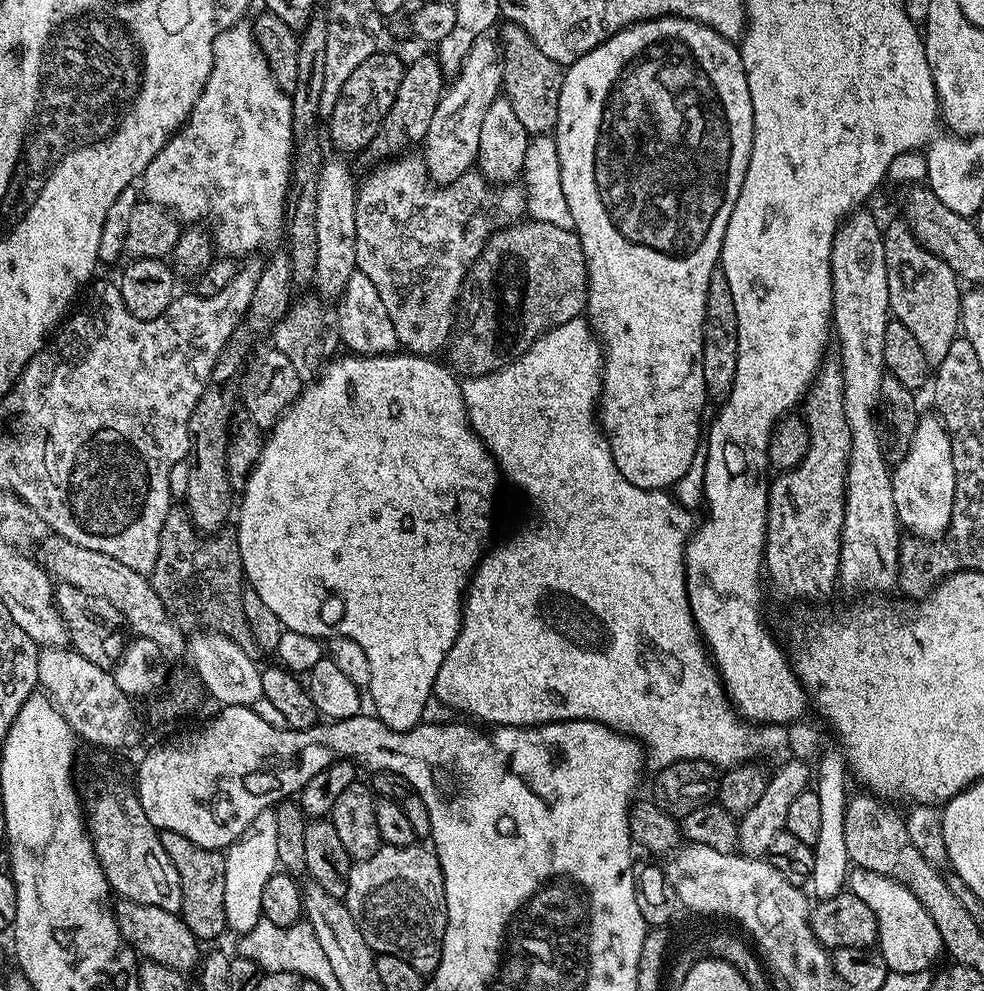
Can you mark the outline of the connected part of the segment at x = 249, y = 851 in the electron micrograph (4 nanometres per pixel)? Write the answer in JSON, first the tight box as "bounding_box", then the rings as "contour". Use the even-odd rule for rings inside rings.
{"bounding_box":[224,807,280,934],"contour":[[[271,807],[264,808],[260,814],[243,830],[240,837],[237,838],[233,844],[229,845],[224,852],[224,865],[226,866],[226,922],[228,928],[231,931],[236,931],[236,934],[243,934],[249,932],[254,928],[258,921],[262,918],[262,890],[266,886],[266,882],[270,882],[270,878],[280,868],[280,859],[278,858],[278,818],[276,817],[275,811]]]}

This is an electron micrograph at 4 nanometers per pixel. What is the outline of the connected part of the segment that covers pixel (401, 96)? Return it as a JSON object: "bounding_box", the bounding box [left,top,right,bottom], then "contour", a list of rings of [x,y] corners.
{"bounding_box":[366,56,446,162],"contour":[[[420,56],[413,64],[409,63],[404,70],[404,77],[398,86],[398,94],[382,122],[376,137],[369,142],[366,155],[372,162],[383,162],[389,158],[395,158],[411,144],[419,145],[430,130],[430,118],[434,118],[434,110],[440,101],[440,94],[446,87],[446,77],[437,57]]]}

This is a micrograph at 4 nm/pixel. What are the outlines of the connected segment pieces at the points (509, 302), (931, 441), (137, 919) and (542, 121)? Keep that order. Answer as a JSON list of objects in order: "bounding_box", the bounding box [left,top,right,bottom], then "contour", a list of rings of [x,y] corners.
[{"bounding_box":[446,218,588,378],"contour":[[[531,218],[498,230],[484,243],[483,250],[468,269],[458,304],[461,309],[468,308],[469,314],[476,316],[476,321],[453,331],[446,345],[447,363],[464,378],[497,372],[511,360],[519,358],[538,337],[560,324],[577,319],[587,309],[588,267],[580,237],[572,228],[550,226],[550,222]]]},{"bounding_box":[891,415,956,538],"contour":[[[921,415],[918,430],[914,430],[914,439],[910,441],[910,450],[906,450],[906,458],[891,469],[894,506],[900,527],[913,537],[921,538],[942,537],[951,522],[955,498],[956,476],[951,438],[940,416],[931,415]]]},{"bounding_box":[114,898,202,972],"contour":[[[122,898],[115,903],[114,922],[118,934],[131,944],[143,959],[183,972],[190,972],[190,969],[194,967],[194,970],[199,965],[202,956],[200,941],[177,913]]]},{"bounding_box":[499,22,565,137],"contour":[[[504,22],[499,25],[499,32],[500,56],[504,59],[502,88],[506,98],[514,106],[514,114],[518,114],[518,122],[526,126],[529,137],[555,133],[558,122],[558,98],[562,94],[565,69],[550,58],[546,58],[546,54],[542,54],[542,50],[534,46],[530,34],[526,34],[522,26]]]}]

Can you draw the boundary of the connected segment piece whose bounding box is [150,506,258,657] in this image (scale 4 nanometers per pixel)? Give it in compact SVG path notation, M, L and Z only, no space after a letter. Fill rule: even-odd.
M183 507L169 508L150 579L158 598L162 598L162 606L166 606L170 618L186 634L201 629L221 632L233 639L249 656L257 655L246 610L242 610L246 577L240 547L231 531L201 534L192 525L192 519Z

